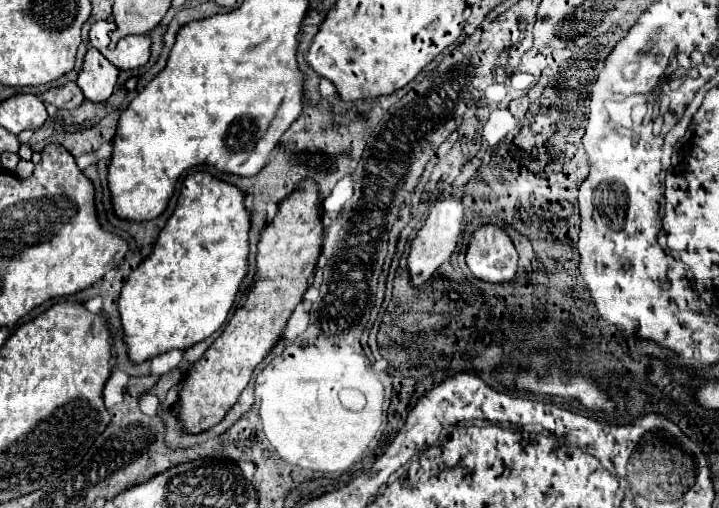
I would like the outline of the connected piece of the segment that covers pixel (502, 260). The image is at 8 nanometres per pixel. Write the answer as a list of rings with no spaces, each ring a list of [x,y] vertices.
[[[484,225],[470,237],[466,263],[476,277],[490,283],[500,283],[516,275],[518,253],[502,227]]]

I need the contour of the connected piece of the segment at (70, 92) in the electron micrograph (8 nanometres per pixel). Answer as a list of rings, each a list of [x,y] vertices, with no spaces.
[[[64,83],[60,87],[48,89],[42,93],[42,101],[50,103],[58,109],[74,109],[80,107],[84,101],[84,95],[76,83]]]

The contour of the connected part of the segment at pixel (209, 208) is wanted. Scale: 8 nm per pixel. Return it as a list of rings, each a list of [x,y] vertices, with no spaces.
[[[206,171],[190,173],[184,179],[176,209],[160,231],[150,257],[130,273],[120,293],[120,323],[128,347],[128,359],[132,363],[144,363],[172,349],[190,349],[224,325],[238,287],[248,271],[248,229],[250,213],[244,209],[244,193],[240,189]]]

